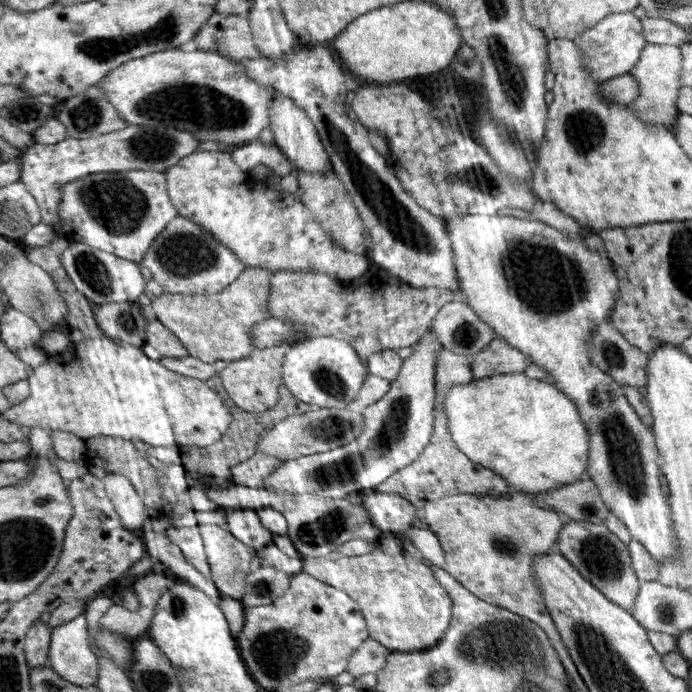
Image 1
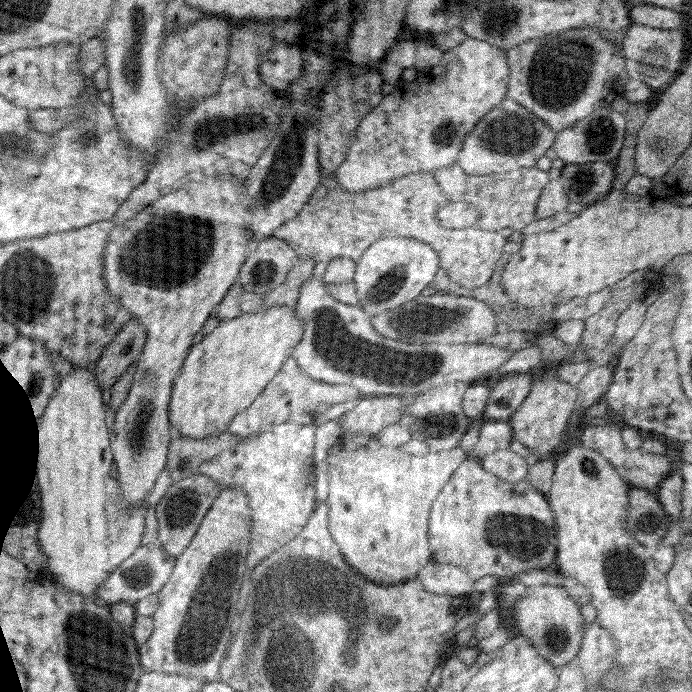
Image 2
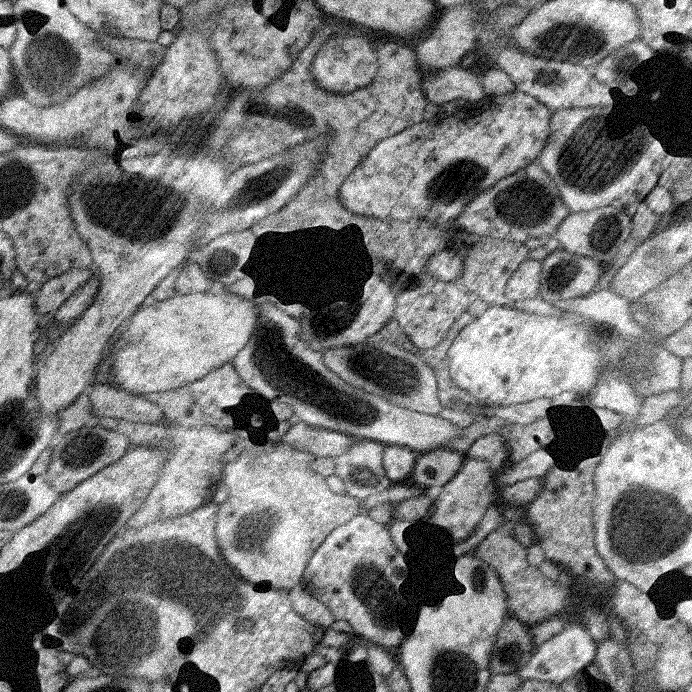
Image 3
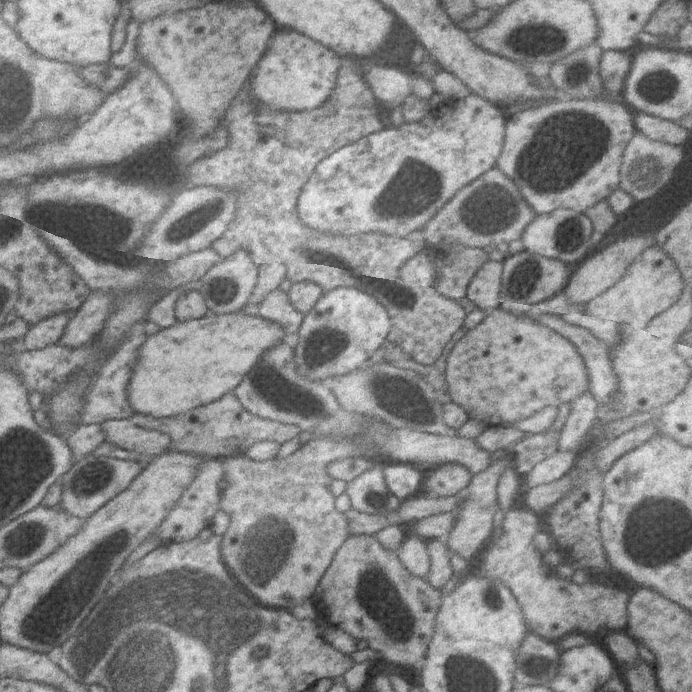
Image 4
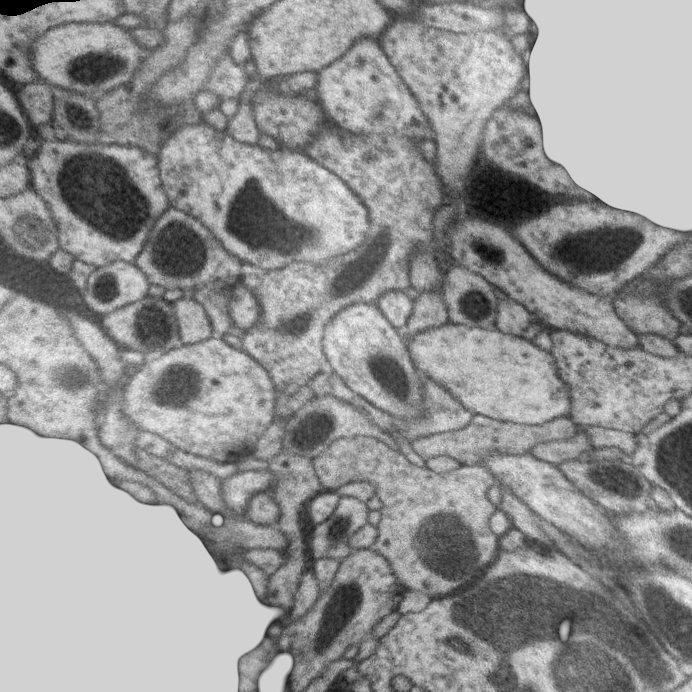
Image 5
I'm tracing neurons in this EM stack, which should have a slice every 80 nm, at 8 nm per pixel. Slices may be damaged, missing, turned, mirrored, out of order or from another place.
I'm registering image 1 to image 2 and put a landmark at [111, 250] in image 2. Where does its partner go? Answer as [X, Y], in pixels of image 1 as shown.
[612, 260]

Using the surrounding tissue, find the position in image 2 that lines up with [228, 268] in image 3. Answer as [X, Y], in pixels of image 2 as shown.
[269, 279]

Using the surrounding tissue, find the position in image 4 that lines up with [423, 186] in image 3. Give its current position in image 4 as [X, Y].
[383, 194]

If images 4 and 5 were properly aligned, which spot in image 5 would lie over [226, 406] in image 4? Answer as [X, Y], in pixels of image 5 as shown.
[478, 422]

